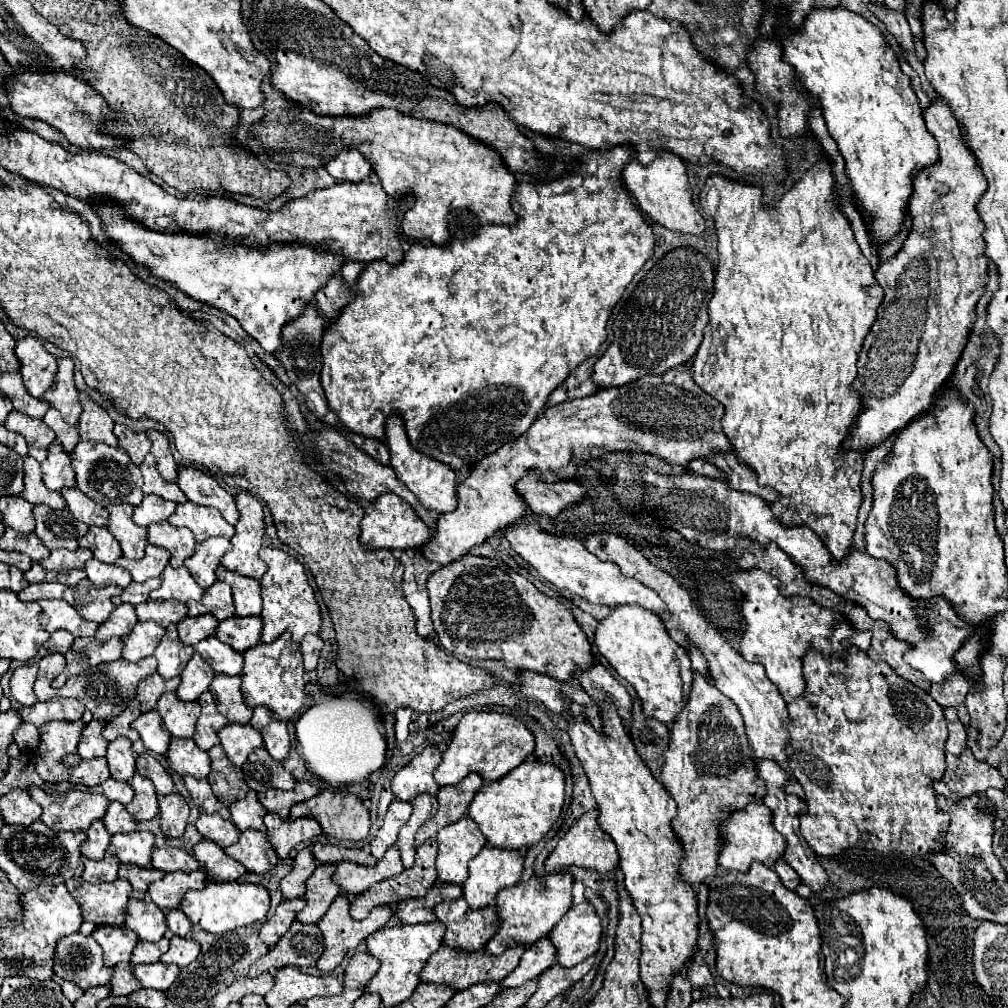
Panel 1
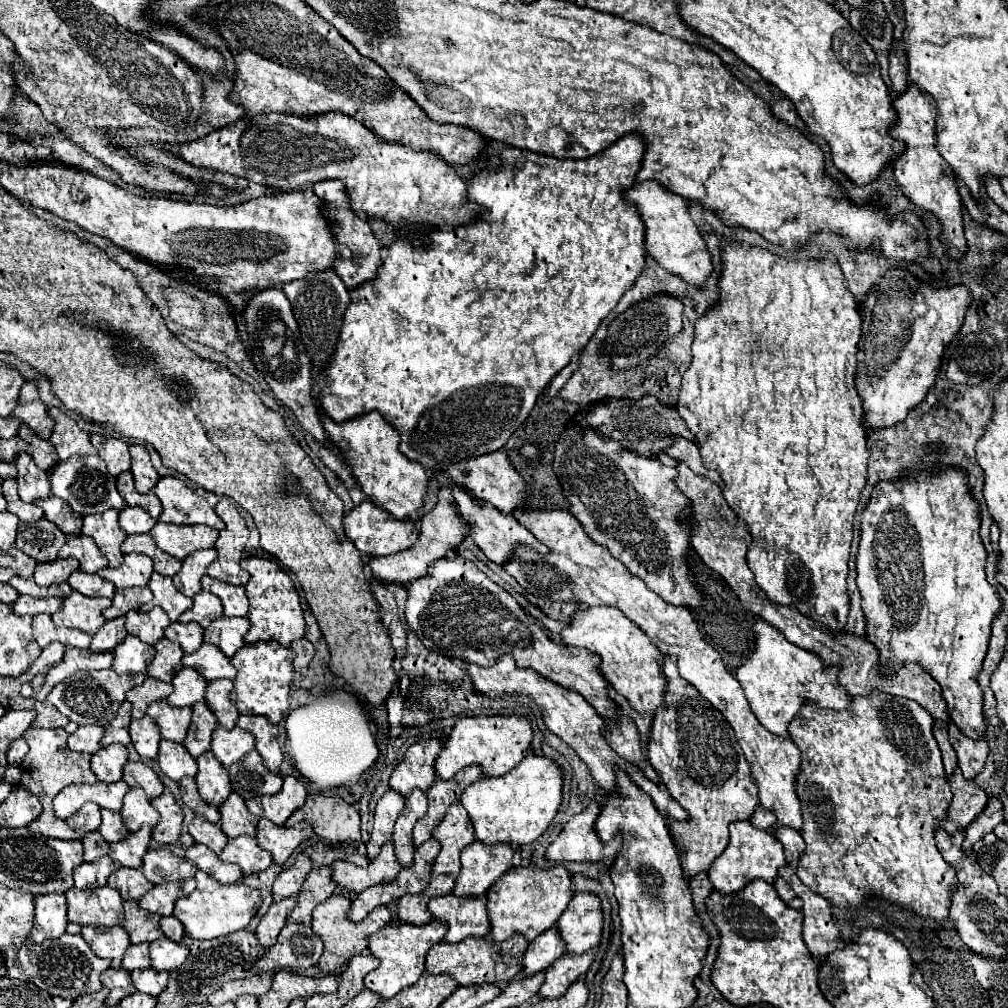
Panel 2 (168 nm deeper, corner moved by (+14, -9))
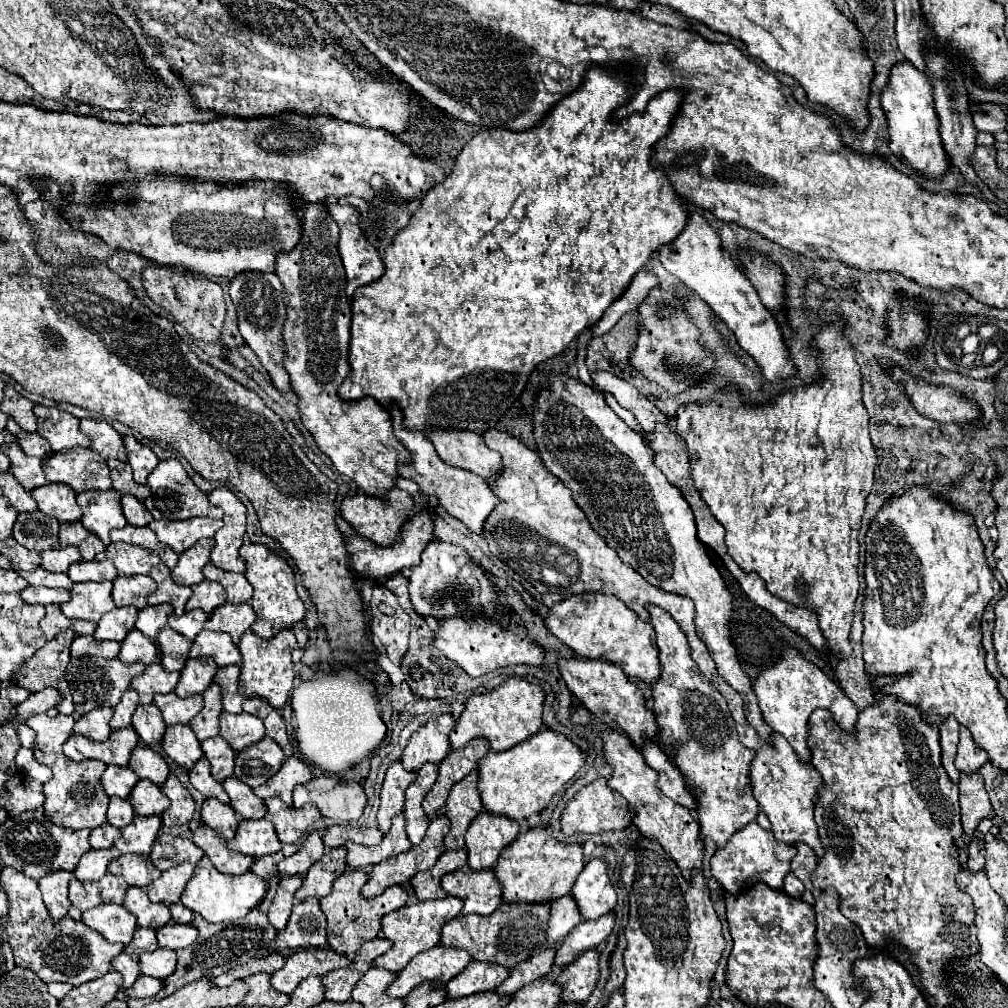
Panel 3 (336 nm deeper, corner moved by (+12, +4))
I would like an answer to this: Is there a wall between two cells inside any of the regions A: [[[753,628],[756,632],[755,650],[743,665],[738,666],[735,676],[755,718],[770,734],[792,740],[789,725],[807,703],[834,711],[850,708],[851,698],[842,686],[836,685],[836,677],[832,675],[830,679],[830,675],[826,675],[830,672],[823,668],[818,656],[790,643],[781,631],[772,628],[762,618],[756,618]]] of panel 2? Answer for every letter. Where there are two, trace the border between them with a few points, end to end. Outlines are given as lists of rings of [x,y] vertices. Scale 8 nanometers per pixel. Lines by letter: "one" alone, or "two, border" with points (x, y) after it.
A: one

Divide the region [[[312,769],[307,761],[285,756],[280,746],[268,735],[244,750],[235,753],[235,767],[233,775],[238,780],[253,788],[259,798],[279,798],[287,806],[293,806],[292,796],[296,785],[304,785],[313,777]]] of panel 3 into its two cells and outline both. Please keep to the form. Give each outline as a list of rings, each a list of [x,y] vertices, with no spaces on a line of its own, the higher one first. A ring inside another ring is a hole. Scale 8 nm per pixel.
[[[264,735],[259,742],[235,753],[233,775],[250,788],[256,788],[273,778],[286,758],[280,746],[270,736]]]
[[[294,755],[287,757],[277,774],[262,786],[253,788],[259,798],[279,798],[287,806],[293,806],[292,796],[296,785],[304,785],[313,777],[312,769],[307,761],[296,758]]]

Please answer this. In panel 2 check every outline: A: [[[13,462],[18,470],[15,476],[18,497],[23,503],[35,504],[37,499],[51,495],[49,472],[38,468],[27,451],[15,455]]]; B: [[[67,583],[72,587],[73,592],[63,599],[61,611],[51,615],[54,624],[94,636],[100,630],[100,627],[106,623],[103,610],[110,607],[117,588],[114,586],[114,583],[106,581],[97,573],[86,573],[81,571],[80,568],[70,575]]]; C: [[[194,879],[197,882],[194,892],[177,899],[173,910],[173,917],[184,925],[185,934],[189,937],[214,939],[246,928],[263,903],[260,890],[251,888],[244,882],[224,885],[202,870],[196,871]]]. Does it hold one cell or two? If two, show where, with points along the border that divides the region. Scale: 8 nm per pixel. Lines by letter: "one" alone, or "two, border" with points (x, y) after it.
A: one
B: two, border (73, 591), (76, 590), (88, 596), (106, 596), (111, 600)
C: one

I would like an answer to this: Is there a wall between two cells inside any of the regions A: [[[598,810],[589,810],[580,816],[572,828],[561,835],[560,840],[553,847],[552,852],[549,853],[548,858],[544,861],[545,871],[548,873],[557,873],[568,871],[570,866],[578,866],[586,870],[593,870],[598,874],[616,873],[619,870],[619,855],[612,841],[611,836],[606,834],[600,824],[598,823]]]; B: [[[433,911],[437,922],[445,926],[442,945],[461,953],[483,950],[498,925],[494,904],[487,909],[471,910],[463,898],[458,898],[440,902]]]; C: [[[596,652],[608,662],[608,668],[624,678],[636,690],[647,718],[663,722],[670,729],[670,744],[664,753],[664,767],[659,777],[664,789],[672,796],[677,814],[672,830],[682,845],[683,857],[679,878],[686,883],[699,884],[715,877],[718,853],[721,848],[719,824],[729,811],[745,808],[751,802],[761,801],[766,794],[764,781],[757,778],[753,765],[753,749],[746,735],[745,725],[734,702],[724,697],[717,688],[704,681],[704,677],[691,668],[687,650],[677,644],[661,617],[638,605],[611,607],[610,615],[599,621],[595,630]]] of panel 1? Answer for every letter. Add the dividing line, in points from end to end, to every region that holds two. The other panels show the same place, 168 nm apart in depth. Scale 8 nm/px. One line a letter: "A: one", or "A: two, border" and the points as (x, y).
A: one
B: one
C: two, border (693, 671), (691, 690), (687, 701), (675, 716), (671, 727)

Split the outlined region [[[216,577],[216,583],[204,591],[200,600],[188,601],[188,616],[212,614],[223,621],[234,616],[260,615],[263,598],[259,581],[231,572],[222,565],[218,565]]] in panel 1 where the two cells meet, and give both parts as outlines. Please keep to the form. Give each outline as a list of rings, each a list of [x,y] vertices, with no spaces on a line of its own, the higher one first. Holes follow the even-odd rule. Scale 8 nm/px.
[[[222,565],[216,569],[217,581],[230,586],[236,617],[259,616],[262,612],[263,598],[259,581],[231,572]]]
[[[216,581],[204,591],[200,600],[189,600],[188,616],[195,617],[212,614],[218,621],[235,616],[235,606],[230,586],[226,582]]]

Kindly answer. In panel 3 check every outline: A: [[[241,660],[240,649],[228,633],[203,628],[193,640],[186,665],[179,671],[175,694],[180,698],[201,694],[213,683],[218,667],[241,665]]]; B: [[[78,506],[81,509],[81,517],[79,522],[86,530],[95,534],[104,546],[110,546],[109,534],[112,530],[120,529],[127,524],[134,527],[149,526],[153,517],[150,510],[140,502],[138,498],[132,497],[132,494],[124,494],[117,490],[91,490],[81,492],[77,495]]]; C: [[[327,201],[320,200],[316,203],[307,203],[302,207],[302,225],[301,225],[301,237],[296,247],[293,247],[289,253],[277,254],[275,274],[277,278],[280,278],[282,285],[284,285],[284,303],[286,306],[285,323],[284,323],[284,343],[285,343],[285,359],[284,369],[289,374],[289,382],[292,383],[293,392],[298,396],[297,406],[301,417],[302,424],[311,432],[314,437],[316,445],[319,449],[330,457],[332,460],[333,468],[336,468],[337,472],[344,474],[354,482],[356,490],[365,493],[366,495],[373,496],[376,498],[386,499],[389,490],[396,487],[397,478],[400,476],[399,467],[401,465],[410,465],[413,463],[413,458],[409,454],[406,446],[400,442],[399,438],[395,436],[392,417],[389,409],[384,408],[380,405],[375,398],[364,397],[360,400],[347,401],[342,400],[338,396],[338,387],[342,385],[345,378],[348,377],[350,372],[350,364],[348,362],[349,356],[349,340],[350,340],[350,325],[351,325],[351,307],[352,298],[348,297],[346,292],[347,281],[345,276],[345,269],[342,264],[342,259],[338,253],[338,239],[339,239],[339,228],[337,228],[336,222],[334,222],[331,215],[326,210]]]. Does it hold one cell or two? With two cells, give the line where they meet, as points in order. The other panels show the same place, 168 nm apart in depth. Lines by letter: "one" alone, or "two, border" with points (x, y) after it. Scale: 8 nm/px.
A: two, border (189, 658), (209, 657), (218, 666)
B: two, border (122, 495), (120, 505), (127, 522)
C: one

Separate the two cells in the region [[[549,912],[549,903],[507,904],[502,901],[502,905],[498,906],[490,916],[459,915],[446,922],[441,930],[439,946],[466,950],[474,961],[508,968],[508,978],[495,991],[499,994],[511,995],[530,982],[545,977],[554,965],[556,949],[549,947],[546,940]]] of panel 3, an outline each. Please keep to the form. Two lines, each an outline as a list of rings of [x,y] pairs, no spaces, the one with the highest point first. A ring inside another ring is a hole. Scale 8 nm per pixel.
[[[502,901],[502,905],[490,916],[459,915],[446,922],[441,930],[439,946],[466,950],[474,961],[498,964],[511,971],[520,962],[547,948],[546,930],[549,912],[549,903],[507,904]]]
[[[547,946],[546,949],[535,953],[531,958],[527,958],[524,962],[520,962],[516,968],[509,971],[509,976],[506,978],[497,989],[499,994],[514,994],[520,988],[530,984],[534,980],[545,977],[554,965],[556,949]]]

